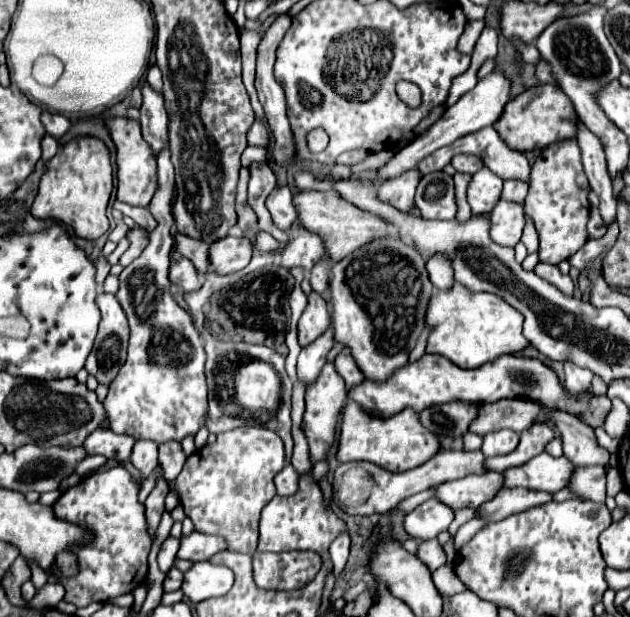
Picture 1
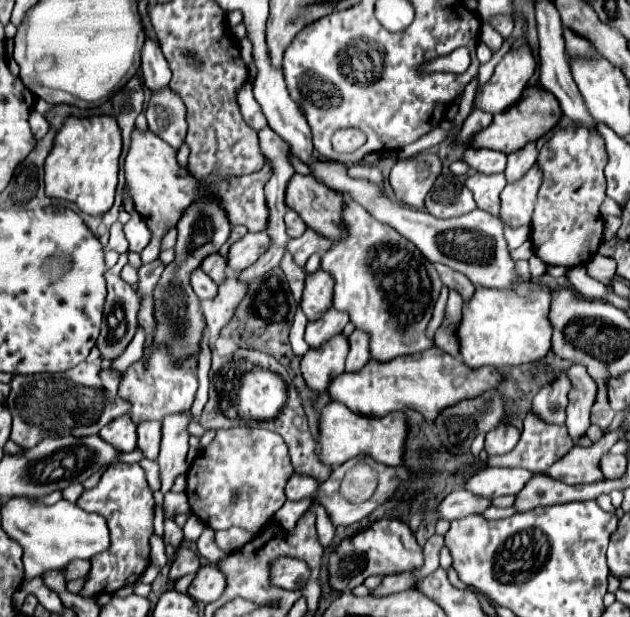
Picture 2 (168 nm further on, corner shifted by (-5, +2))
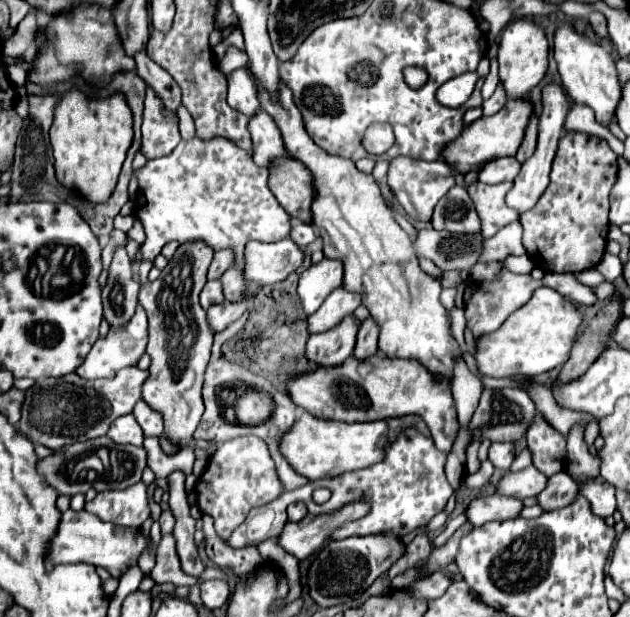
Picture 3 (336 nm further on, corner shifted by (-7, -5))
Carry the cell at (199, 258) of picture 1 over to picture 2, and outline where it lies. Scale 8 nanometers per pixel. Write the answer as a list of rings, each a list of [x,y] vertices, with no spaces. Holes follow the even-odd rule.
[[[211,253],[207,255],[207,259],[203,259],[201,263],[201,269],[215,281],[215,283],[221,283],[225,279],[225,267],[227,267],[227,261],[221,253]]]

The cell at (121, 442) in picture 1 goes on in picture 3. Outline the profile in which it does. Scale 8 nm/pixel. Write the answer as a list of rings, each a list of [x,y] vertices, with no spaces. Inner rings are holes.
[[[125,414],[125,416],[117,418],[113,422],[113,426],[109,428],[107,436],[111,440],[115,440],[117,444],[135,444],[135,446],[143,444],[143,430],[137,424],[137,420],[133,418],[133,414]]]

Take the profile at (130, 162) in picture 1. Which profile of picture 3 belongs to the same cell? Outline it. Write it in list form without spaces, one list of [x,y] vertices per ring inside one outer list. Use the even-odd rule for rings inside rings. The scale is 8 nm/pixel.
[[[227,138],[181,140],[169,156],[149,160],[135,172],[139,178],[135,214],[147,234],[141,246],[143,260],[155,260],[171,240],[179,244],[201,240],[213,252],[229,248],[235,254],[233,268],[243,272],[243,250],[247,242],[279,242],[291,232],[291,216],[267,188],[267,174],[265,168],[259,168],[251,160],[247,150]]]

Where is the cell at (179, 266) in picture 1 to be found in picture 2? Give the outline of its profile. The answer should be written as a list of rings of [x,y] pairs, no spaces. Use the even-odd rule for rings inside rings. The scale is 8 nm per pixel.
[[[195,269],[191,273],[191,287],[199,299],[211,299],[217,295],[217,283],[201,269]]]

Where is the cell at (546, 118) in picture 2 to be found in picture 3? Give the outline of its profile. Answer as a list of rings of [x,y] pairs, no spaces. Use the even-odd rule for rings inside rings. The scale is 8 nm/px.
[[[521,98],[509,100],[497,114],[493,114],[489,118],[479,118],[479,120],[467,124],[463,128],[463,132],[459,134],[459,138],[449,142],[449,146],[445,146],[445,150],[441,150],[441,158],[447,164],[453,164],[461,174],[467,174],[471,170],[479,170],[491,158],[515,156],[517,148],[521,146],[531,112],[533,112],[533,106],[527,100],[521,100]]]

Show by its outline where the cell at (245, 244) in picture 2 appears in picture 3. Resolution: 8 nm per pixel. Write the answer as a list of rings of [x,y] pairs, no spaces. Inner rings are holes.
[[[279,240],[273,244],[249,242],[245,248],[245,278],[257,284],[277,284],[293,274],[305,254],[291,240]]]

